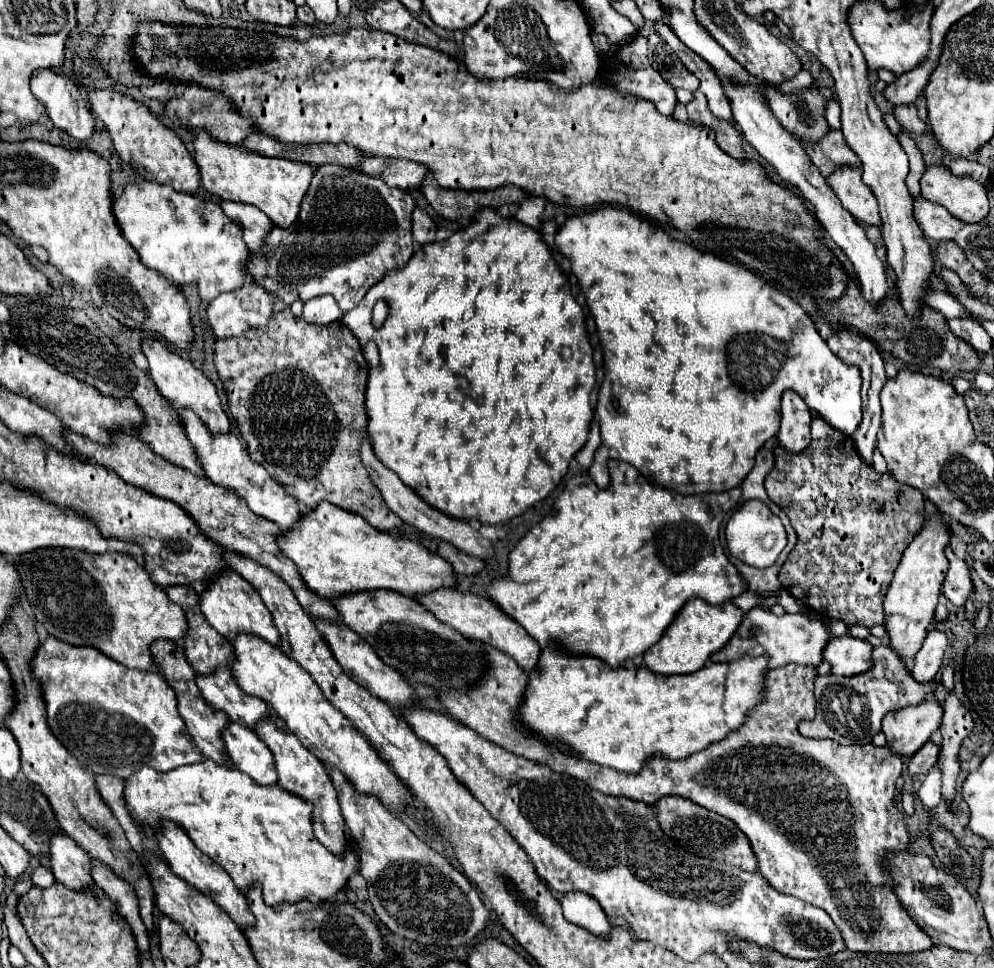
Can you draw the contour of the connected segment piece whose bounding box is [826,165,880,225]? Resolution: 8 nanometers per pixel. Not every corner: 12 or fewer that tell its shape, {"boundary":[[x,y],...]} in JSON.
{"boundary":[[860,167],[826,177],[842,207],[858,221],[880,225],[878,203]]}

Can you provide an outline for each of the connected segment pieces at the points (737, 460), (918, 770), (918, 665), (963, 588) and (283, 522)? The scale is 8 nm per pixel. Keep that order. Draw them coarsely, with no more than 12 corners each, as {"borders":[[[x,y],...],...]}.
{"borders":[[[630,209],[570,215],[604,353],[588,473],[738,487],[786,389],[858,369],[752,271]],[[928,741],[908,759],[908,777],[926,777],[936,765],[938,745]],[[930,631],[914,659],[912,677],[934,681],[942,667],[946,635]],[[944,549],[948,573],[942,593],[964,607],[974,587],[966,561]],[[174,409],[206,477],[282,531],[302,509],[240,437]]]}

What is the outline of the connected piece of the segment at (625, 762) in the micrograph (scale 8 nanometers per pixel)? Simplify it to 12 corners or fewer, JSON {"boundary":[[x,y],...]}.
{"boundary":[[548,645],[516,719],[638,773],[738,729],[766,657],[668,677]]}

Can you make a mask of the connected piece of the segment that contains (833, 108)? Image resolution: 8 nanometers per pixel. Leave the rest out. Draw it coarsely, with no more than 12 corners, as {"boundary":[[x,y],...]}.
{"boundary":[[836,101],[826,103],[824,115],[832,129],[840,129],[840,109]]}

